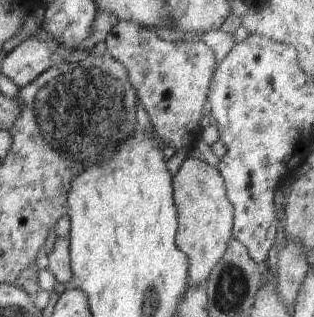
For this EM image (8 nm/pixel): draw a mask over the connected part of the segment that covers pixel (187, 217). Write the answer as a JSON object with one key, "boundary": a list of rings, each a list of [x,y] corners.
{"boundary":[[[186,156],[171,179],[178,217],[176,244],[189,260],[188,284],[202,285],[232,238],[234,207],[226,196],[225,182],[217,167],[203,160]]]}

